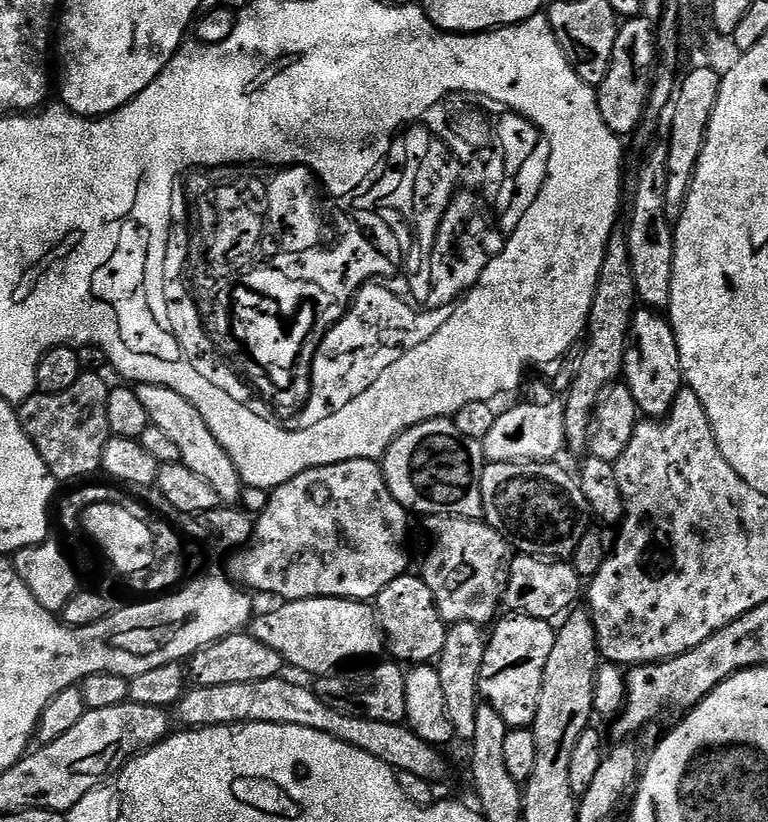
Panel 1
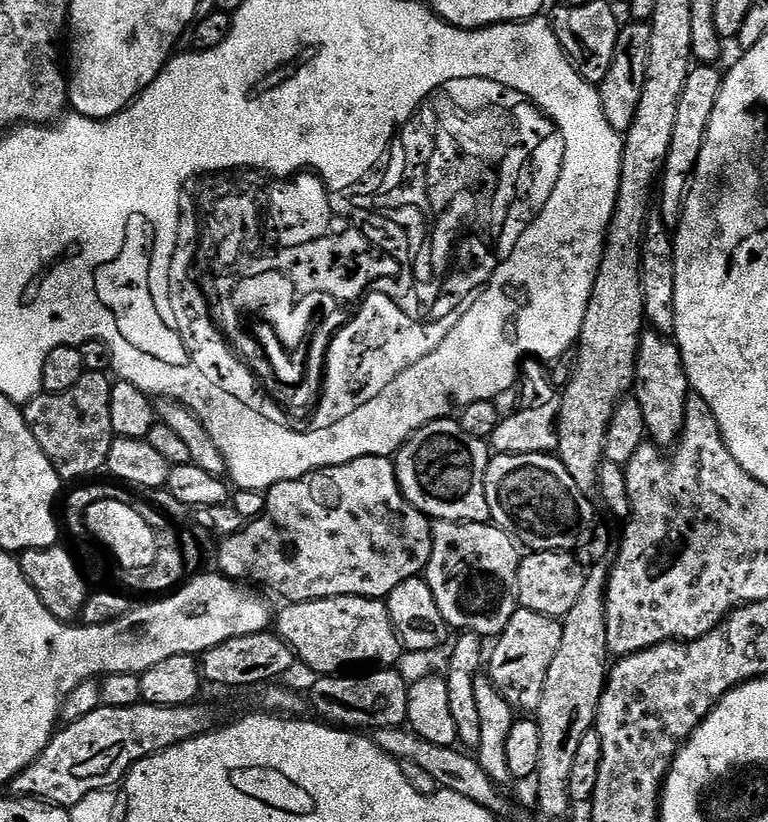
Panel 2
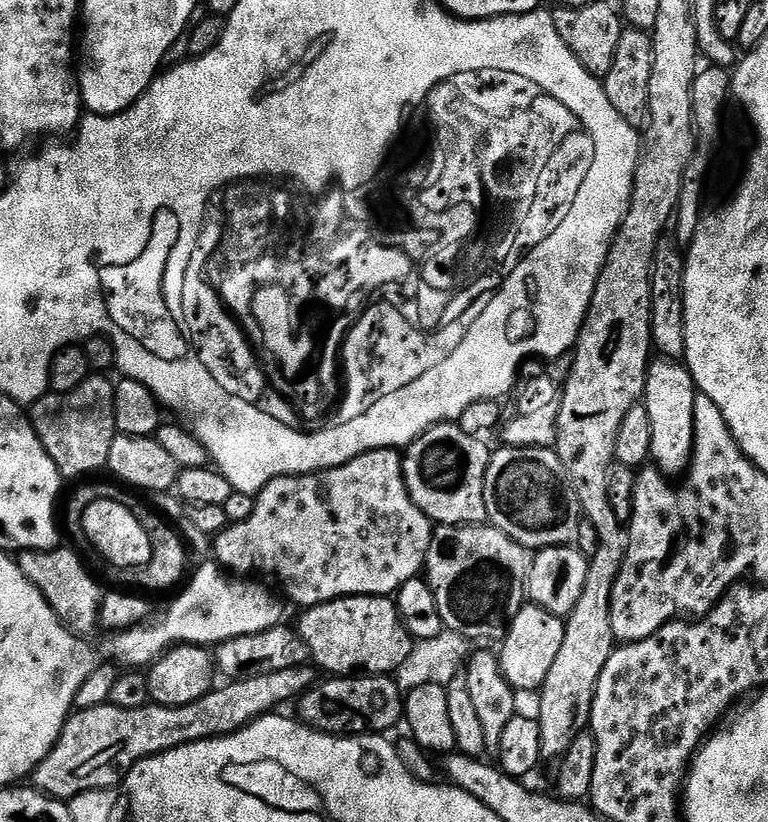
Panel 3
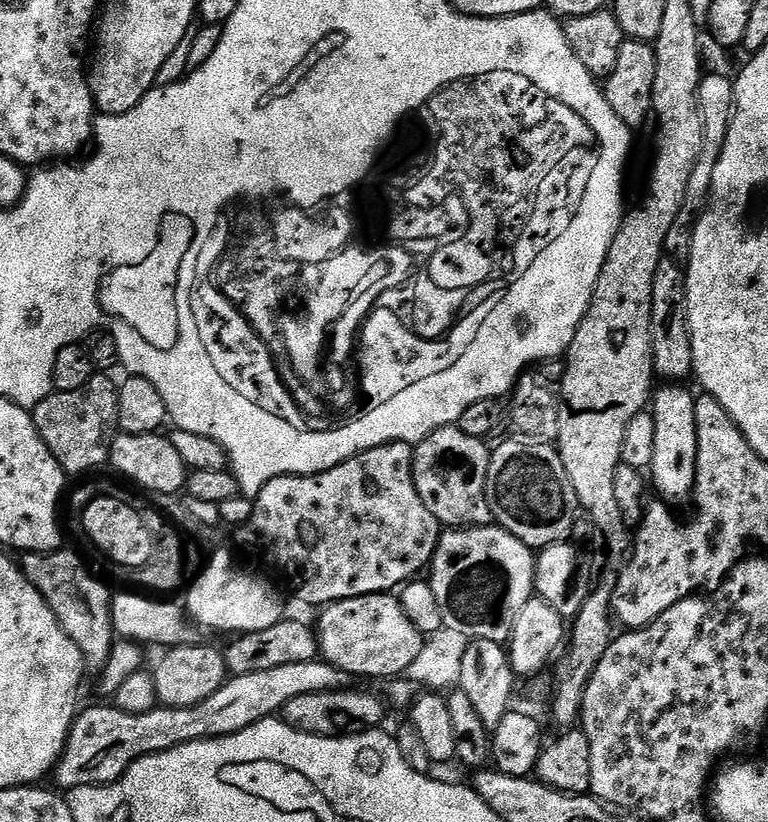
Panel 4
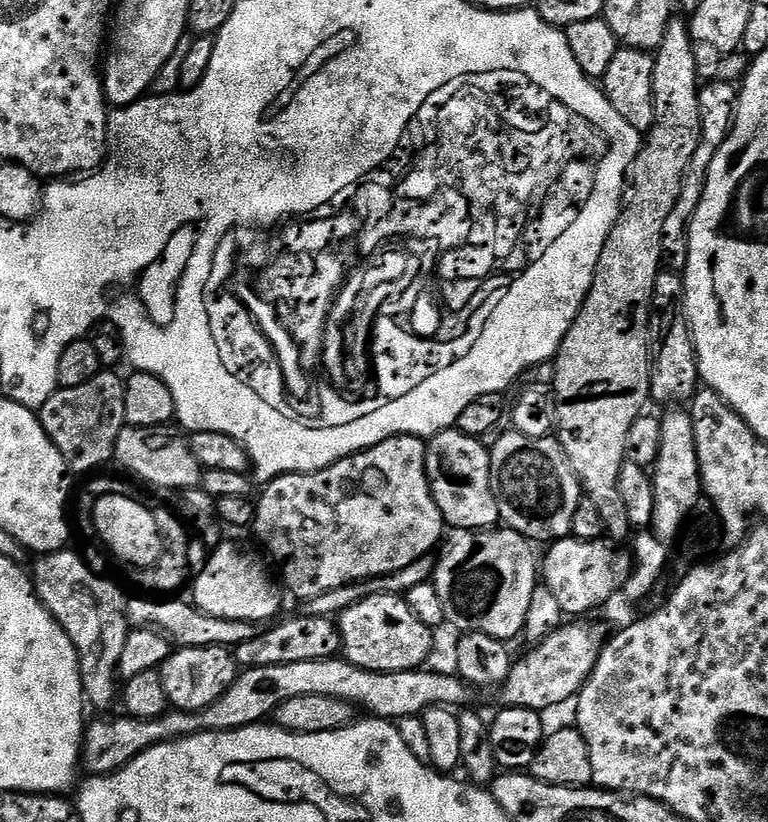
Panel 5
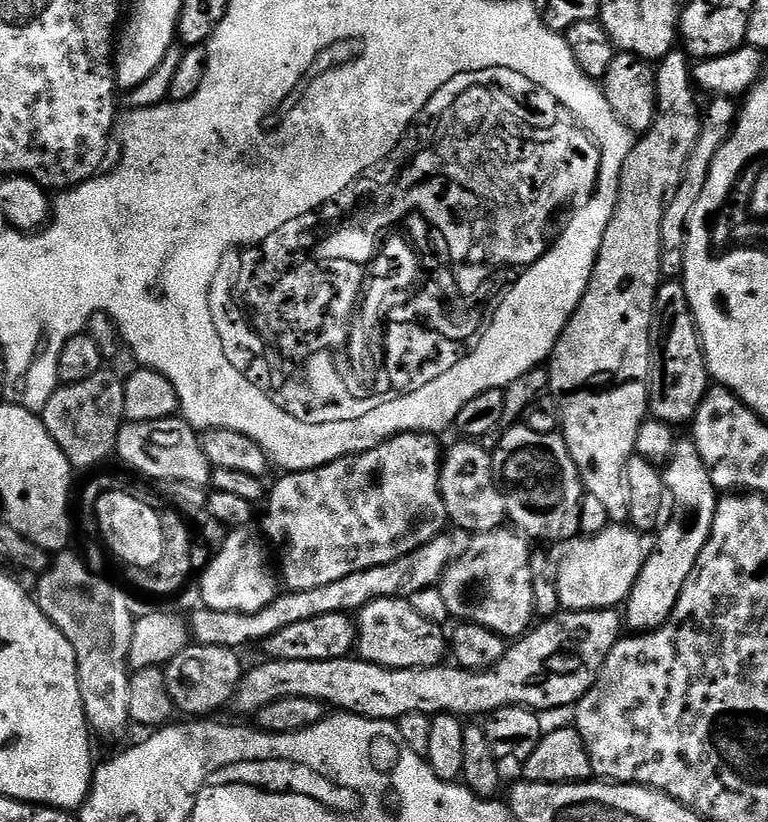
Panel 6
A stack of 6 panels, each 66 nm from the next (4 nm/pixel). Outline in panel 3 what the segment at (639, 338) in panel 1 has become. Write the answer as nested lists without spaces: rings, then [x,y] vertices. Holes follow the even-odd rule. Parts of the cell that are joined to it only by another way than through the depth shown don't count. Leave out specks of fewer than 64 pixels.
[[[656,358],[649,363],[646,374],[646,386],[642,402],[646,406],[646,414],[650,414],[650,460],[660,467],[661,477],[683,477],[692,464],[692,447],[694,446],[694,402],[698,389],[690,370],[679,359]]]

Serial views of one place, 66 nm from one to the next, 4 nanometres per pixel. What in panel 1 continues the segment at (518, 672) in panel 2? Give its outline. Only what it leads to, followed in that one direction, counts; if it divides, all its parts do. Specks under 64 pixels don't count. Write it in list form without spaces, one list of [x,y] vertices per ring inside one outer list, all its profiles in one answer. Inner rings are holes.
[[[515,614],[505,617],[505,620],[495,621],[493,632],[487,637],[488,649],[482,658],[478,690],[481,701],[498,710],[498,714],[502,714],[502,722],[506,722],[509,729],[531,728],[538,714],[542,674],[546,670],[550,650],[554,650],[557,629],[547,620]]]

